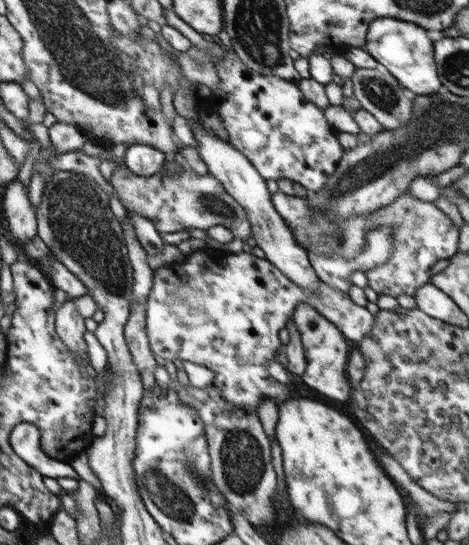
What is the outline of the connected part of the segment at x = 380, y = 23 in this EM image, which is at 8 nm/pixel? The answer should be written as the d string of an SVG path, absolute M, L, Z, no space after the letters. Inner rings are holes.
M390 17L374 19L368 27L365 38L364 49L368 51L380 64L392 73L397 81L408 91L416 95L429 95L442 91L443 82L438 76L437 66L434 58L434 45L426 35L426 29L404 20L394 20Z

